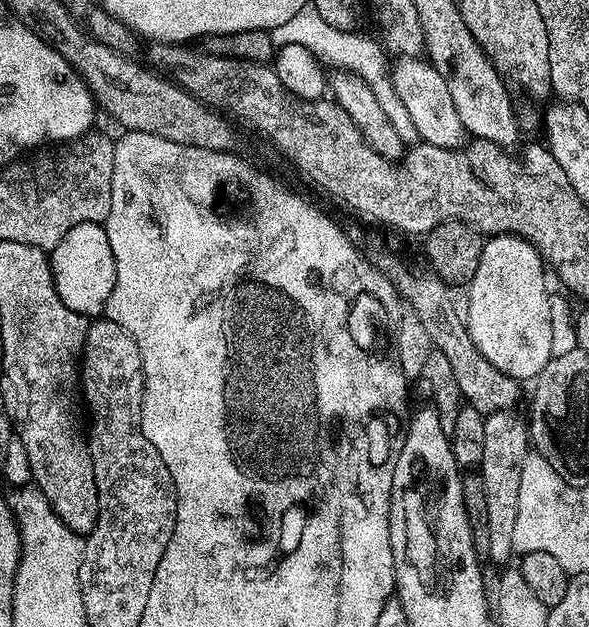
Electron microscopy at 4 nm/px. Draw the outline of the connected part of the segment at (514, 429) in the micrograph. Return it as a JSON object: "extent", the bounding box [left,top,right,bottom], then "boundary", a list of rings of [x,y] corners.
{"extent":[479,409,530,563],"boundary":[[[502,409],[496,411],[484,418],[484,437],[482,437],[482,459],[479,464],[479,474],[482,481],[483,491],[485,493],[485,500],[487,504],[489,521],[489,530],[491,532],[492,549],[490,551],[492,562],[503,563],[506,561],[508,555],[512,552],[512,543],[510,541],[510,531],[514,527],[514,517],[517,512],[518,489],[519,489],[519,445],[530,442],[529,428],[526,420],[513,414],[512,410]]]}

